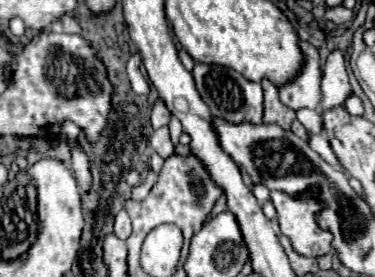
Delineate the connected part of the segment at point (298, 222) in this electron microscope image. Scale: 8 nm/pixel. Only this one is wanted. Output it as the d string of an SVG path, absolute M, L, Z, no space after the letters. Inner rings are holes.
M272 191L272 203L278 211L278 225L282 233L292 241L292 247L296 253L308 255L308 257L322 257L326 253L332 253L332 233L324 231L316 223L316 215L324 209L324 203L320 203L316 191L308 191L298 197L284 195L284 191Z

